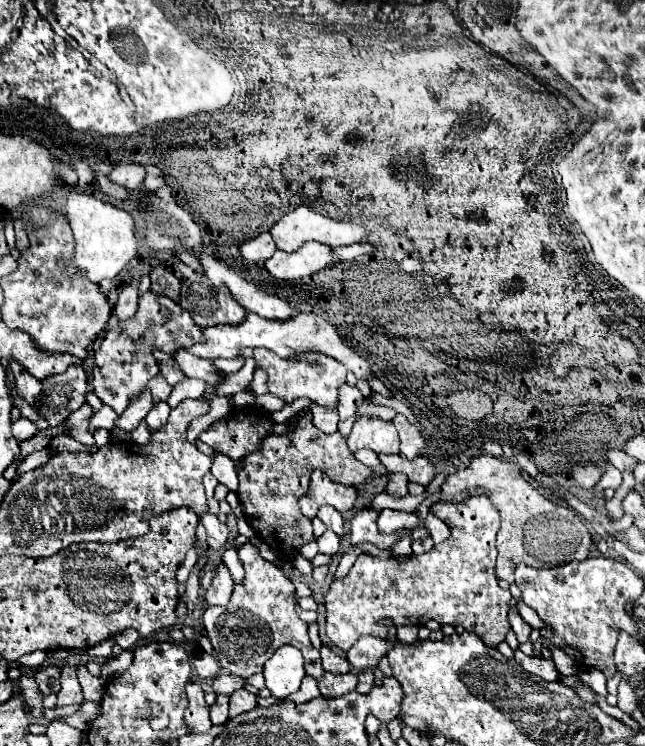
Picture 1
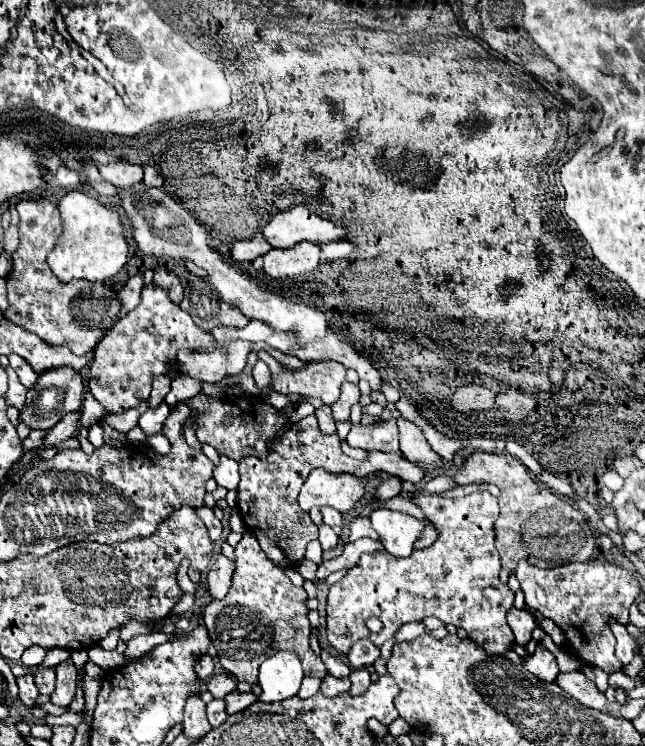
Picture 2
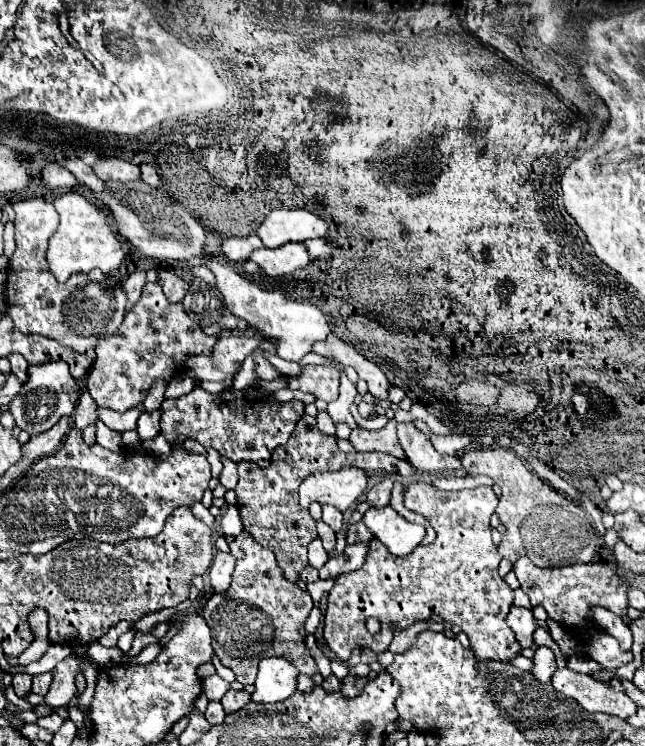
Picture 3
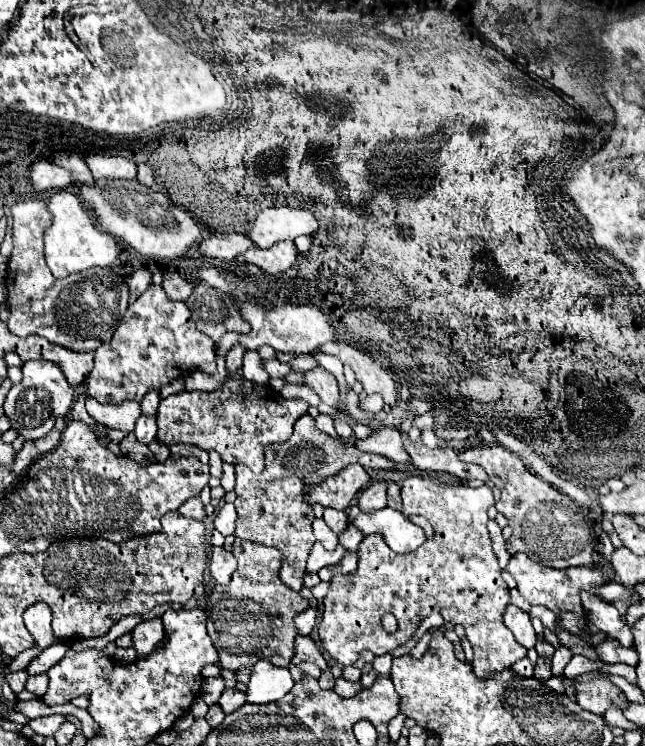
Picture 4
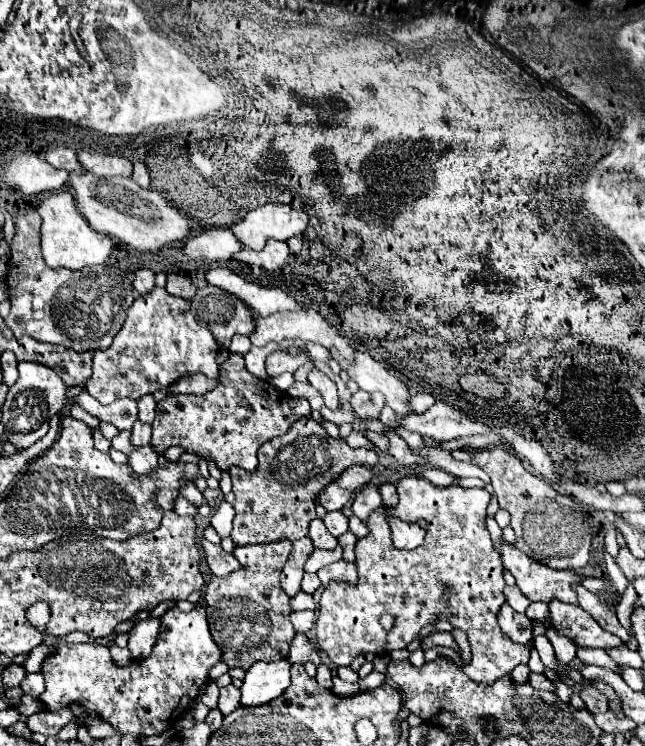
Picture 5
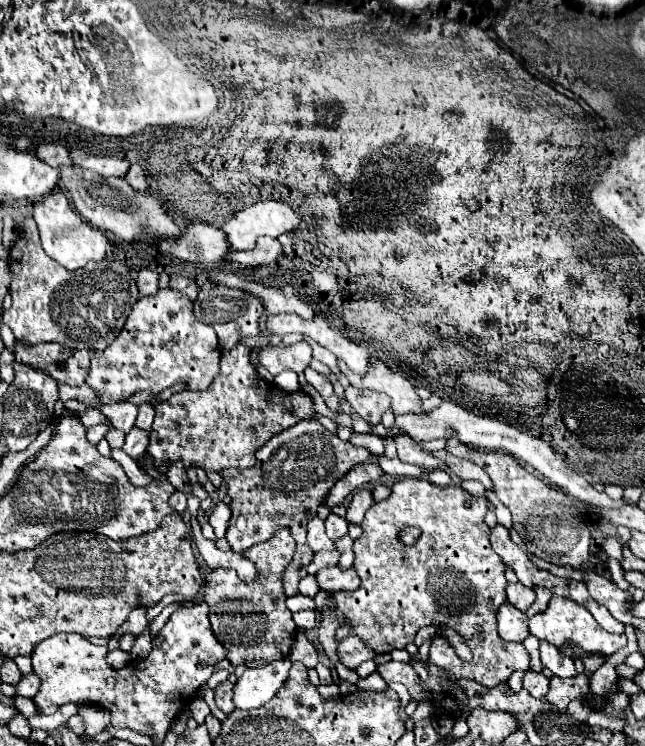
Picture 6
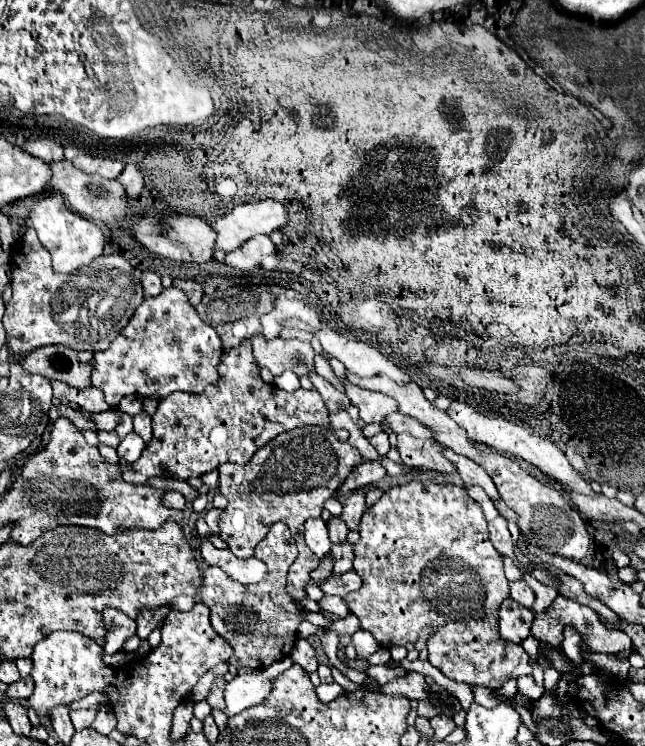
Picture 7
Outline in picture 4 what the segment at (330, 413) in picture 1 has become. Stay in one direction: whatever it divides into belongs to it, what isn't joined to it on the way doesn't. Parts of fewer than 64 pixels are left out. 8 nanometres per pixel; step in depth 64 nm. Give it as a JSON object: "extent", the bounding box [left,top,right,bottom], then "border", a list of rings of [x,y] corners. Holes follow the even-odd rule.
{"extent":[316,414,338,438],"border":[[[318,414],[316,426],[318,426],[322,432],[330,434],[332,438],[338,438],[338,434],[336,434],[336,430],[334,430],[334,420],[332,420],[328,414]]]}

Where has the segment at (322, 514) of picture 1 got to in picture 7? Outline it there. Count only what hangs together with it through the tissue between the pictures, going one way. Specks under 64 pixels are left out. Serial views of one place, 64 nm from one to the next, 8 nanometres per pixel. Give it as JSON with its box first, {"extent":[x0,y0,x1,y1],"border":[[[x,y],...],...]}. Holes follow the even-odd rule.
{"extent":[326,516,348,542],"border":[[[332,516],[326,524],[328,524],[328,536],[330,536],[332,542],[344,542],[344,540],[346,540],[346,536],[348,536],[348,526],[344,524],[342,518],[334,518],[334,516]]]}

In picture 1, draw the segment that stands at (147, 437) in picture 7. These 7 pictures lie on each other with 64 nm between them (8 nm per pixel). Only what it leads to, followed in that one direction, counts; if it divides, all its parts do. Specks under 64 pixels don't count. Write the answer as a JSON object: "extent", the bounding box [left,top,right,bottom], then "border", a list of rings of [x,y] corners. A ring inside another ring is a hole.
{"extent":[148,374,172,402],"border":[[[156,374],[150,382],[148,382],[148,388],[152,392],[152,398],[154,402],[160,402],[160,400],[168,400],[170,392],[172,392],[172,386],[166,382],[166,378],[162,374]]]}

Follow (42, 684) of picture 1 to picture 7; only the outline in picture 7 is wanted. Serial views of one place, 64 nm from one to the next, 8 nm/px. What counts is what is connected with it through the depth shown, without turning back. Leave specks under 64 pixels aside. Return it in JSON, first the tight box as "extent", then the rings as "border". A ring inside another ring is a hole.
{"extent":[6,676,34,698],"border":[[[26,676],[26,678],[20,678],[16,684],[10,684],[6,696],[8,698],[30,698],[32,692],[34,692],[34,680],[32,676]]]}

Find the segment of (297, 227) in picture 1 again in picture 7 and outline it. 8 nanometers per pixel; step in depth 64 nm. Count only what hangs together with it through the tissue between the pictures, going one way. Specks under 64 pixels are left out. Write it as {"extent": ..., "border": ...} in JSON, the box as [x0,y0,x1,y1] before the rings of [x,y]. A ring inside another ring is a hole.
{"extent":[212,200,288,260],"border":[[[276,200],[242,204],[218,218],[212,228],[218,232],[216,260],[230,250],[240,248],[256,234],[272,234],[288,224],[288,210]]]}

